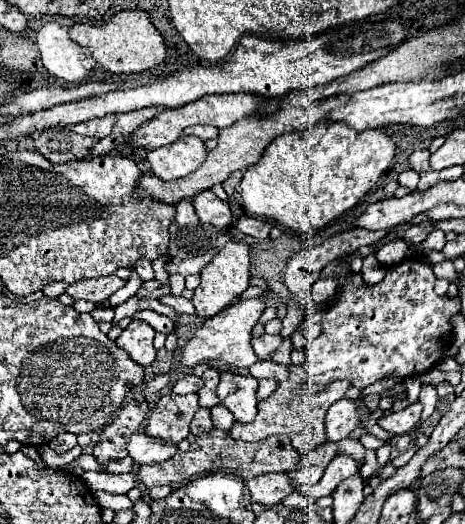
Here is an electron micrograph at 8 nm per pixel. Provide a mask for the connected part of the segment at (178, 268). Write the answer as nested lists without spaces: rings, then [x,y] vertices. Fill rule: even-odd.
[[[210,249],[208,253],[204,255],[198,255],[198,257],[188,257],[188,259],[176,259],[172,257],[168,263],[166,263],[166,271],[172,275],[172,273],[178,273],[178,275],[190,275],[190,273],[200,273],[204,269],[204,265],[210,263],[210,259],[214,257],[216,249]]]

